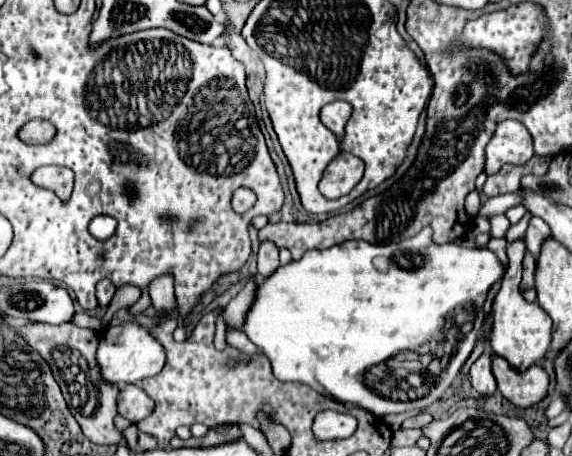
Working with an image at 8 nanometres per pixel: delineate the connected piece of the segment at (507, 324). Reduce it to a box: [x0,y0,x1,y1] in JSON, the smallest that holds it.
[490,240,552,370]

